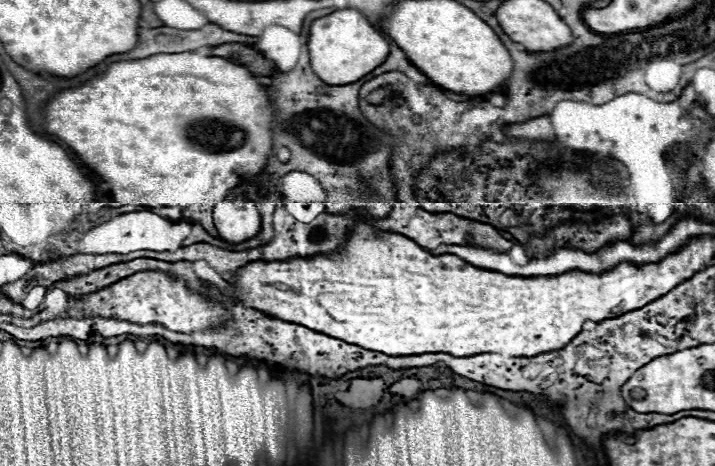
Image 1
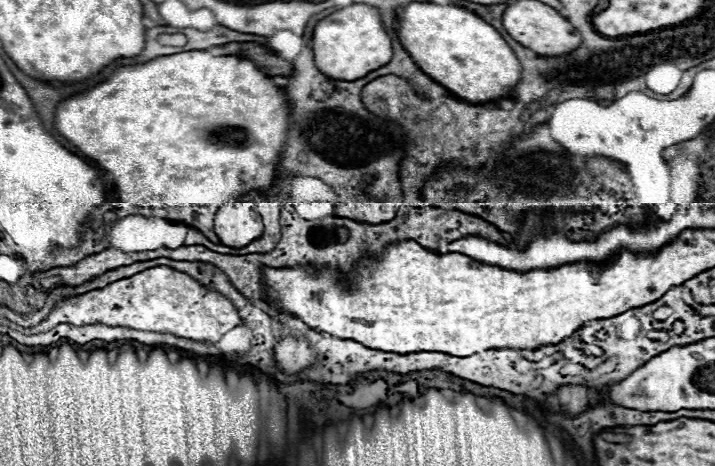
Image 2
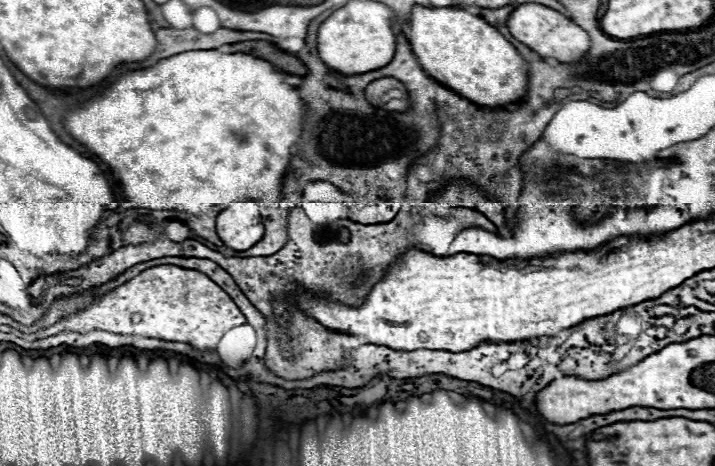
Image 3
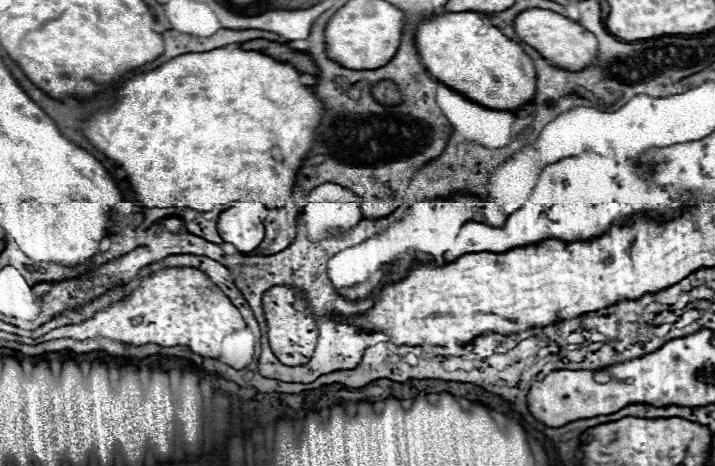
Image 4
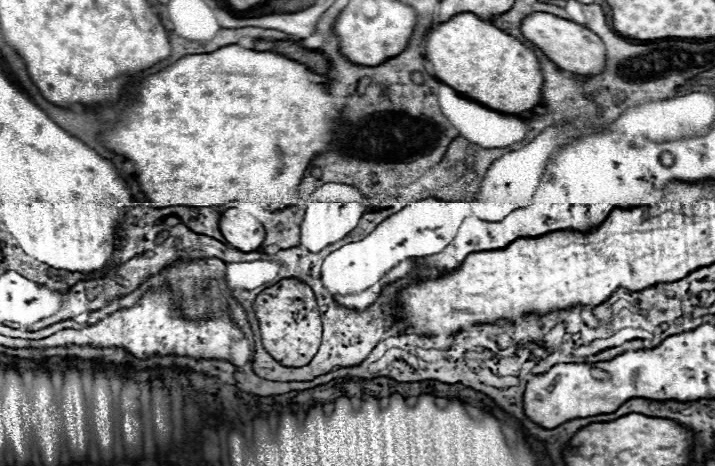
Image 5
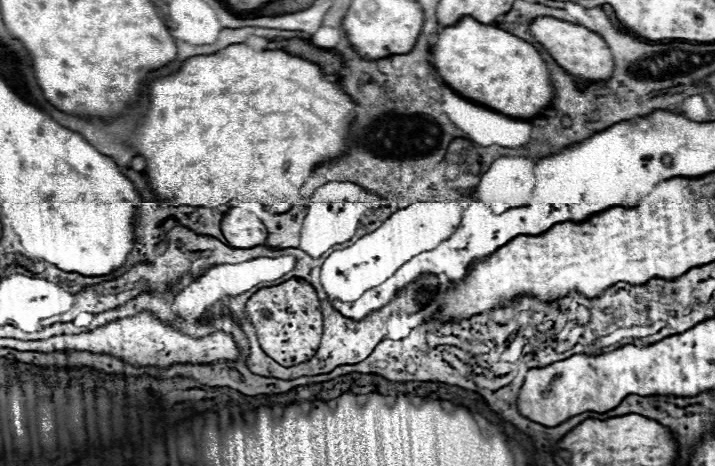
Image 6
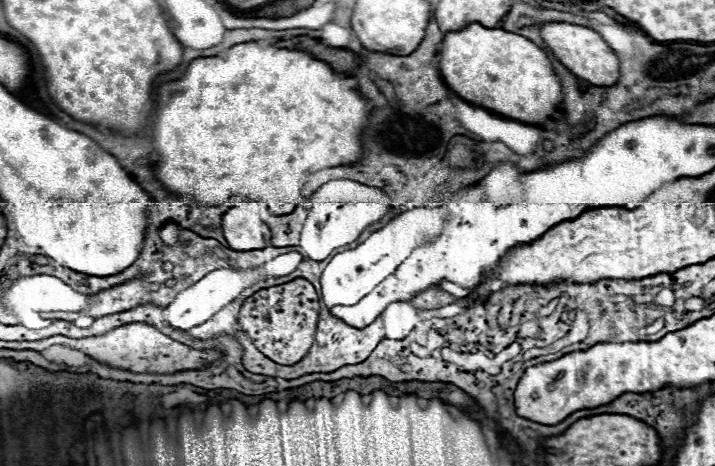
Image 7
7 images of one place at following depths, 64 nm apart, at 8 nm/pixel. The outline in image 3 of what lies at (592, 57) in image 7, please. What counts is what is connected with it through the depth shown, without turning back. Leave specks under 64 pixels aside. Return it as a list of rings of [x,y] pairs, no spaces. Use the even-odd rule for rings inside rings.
[[[522,4],[518,6],[508,20],[510,34],[538,52],[544,58],[556,58],[562,64],[578,64],[590,50],[590,36],[580,26],[576,26],[572,20],[562,16],[560,12],[546,8],[542,4]]]

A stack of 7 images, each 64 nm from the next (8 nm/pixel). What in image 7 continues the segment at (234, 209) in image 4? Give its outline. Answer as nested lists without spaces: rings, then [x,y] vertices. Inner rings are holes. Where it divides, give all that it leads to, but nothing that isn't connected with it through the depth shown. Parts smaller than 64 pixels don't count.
[[[236,204],[228,208],[222,216],[224,238],[228,240],[232,250],[260,250],[270,246],[270,228],[260,220],[256,212],[252,212],[244,204]]]

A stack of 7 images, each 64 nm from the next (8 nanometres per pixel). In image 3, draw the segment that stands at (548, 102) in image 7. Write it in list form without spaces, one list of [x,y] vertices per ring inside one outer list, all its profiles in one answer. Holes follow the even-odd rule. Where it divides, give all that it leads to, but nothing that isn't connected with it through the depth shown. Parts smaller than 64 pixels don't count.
[[[414,6],[410,16],[410,44],[420,66],[434,80],[474,104],[502,108],[520,102],[528,92],[528,62],[494,26],[466,10]]]

